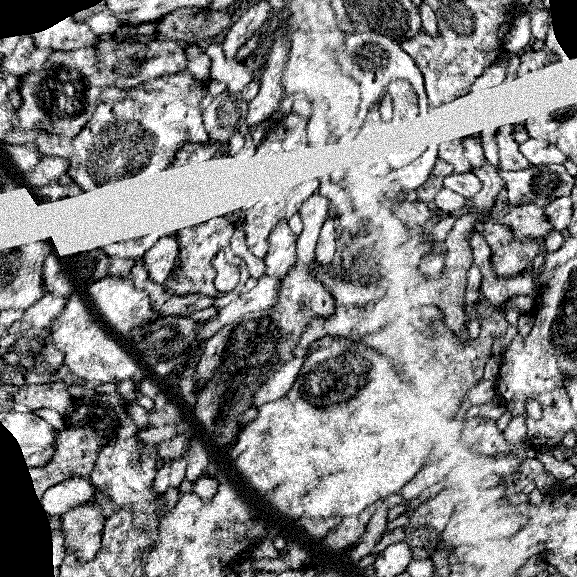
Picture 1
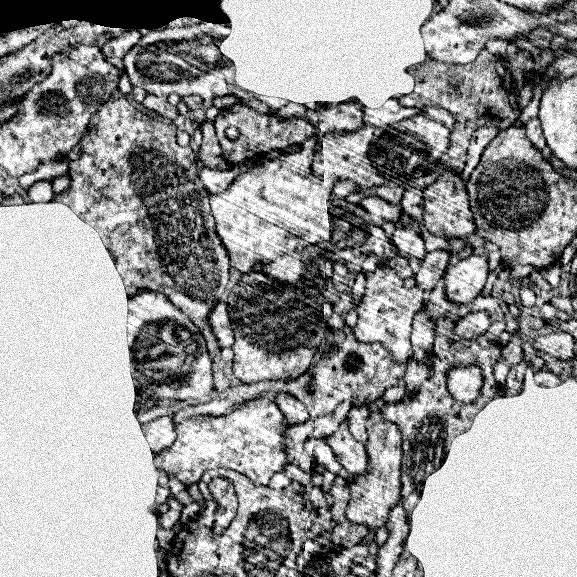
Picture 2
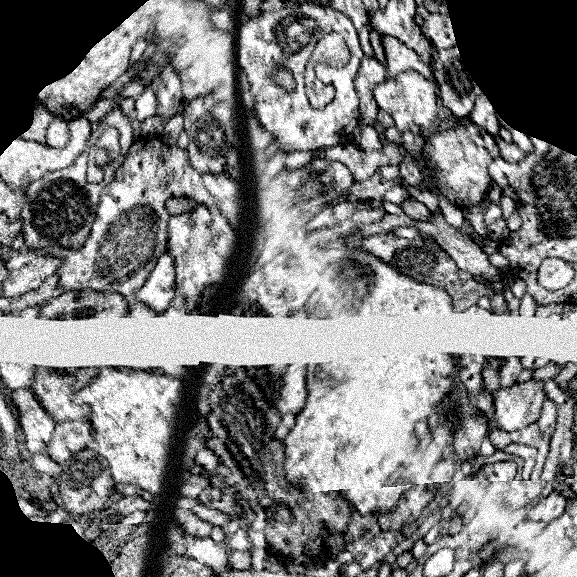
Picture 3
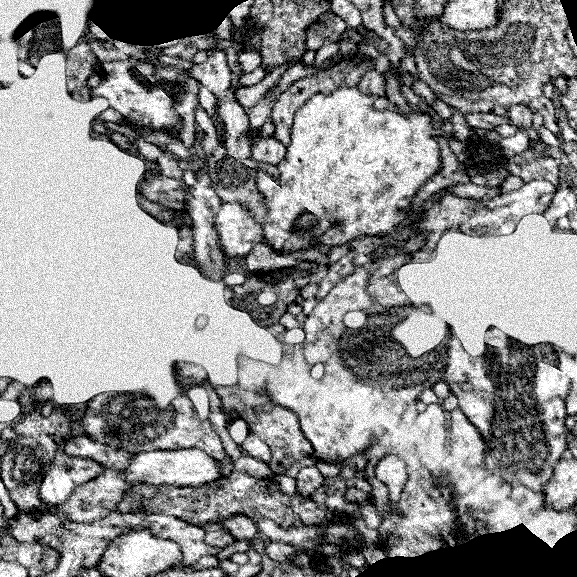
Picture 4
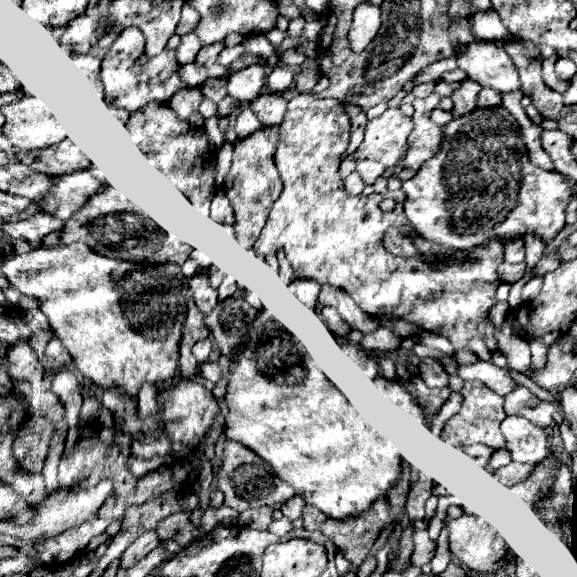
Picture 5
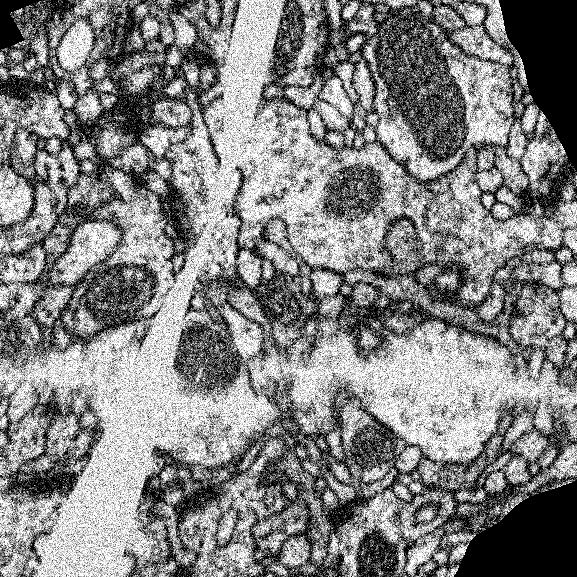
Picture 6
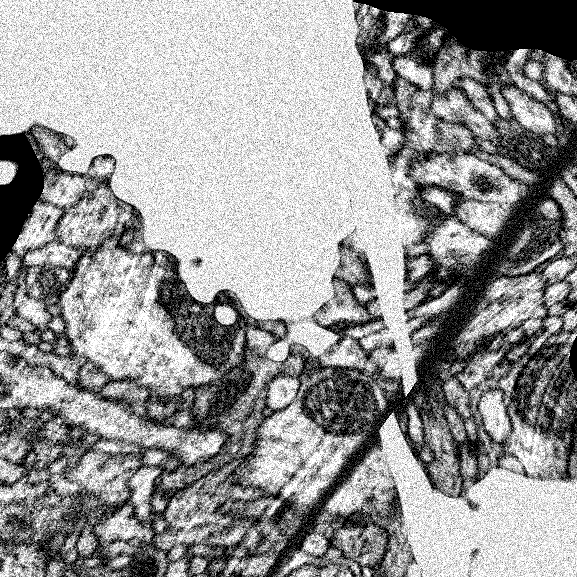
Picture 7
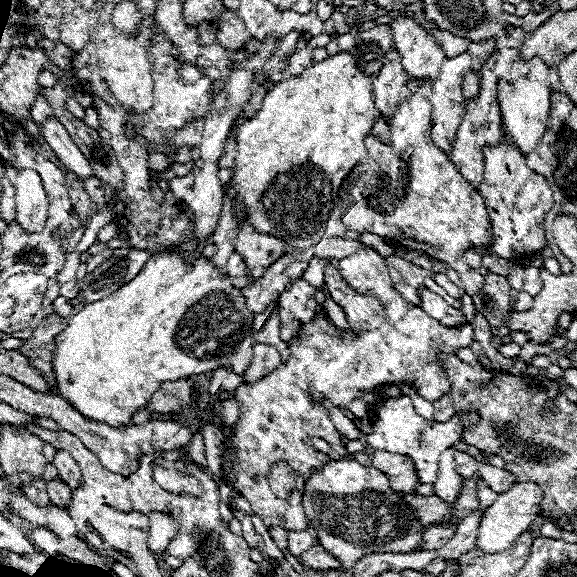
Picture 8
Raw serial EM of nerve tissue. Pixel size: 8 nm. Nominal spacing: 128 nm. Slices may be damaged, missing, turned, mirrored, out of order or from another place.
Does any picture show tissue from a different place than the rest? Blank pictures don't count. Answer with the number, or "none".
2

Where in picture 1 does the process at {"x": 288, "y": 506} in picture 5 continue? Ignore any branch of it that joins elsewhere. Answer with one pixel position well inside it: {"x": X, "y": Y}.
{"x": 393, "y": 562}

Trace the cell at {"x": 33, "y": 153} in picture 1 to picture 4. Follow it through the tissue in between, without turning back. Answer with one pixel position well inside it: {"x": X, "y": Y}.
{"x": 134, "y": 556}

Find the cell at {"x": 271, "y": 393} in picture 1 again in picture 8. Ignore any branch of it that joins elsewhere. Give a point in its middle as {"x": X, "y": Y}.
{"x": 235, "y": 267}

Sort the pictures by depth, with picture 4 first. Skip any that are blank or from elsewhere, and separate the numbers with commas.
4, 6, 5, 8, 7, 3, 1

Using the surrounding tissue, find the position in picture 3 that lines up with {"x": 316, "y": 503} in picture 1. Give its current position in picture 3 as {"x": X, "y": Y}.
{"x": 379, "y": 477}

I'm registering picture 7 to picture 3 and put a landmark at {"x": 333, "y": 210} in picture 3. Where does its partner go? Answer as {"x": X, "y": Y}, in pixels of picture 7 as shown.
{"x": 371, "y": 345}

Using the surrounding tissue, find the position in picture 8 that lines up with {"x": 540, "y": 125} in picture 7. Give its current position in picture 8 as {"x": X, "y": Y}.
{"x": 505, "y": 501}

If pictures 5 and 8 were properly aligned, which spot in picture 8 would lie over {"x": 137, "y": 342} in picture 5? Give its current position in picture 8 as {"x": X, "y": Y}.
{"x": 256, "y": 186}

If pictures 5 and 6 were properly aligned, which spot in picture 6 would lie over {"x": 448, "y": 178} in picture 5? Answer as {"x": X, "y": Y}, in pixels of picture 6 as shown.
{"x": 403, "y": 113}

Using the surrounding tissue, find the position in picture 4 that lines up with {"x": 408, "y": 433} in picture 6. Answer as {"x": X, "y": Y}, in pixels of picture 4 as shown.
{"x": 287, "y": 172}

